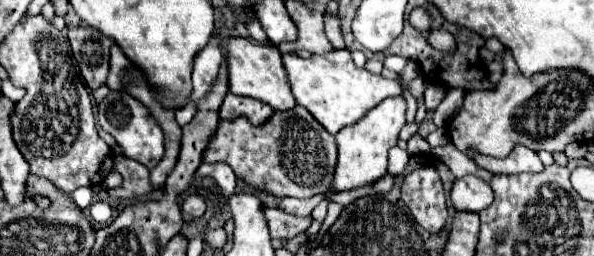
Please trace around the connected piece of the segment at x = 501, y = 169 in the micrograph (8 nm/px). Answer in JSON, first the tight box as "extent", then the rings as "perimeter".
{"extent":[471,145,543,175],"perimeter":[[[517,145],[509,157],[495,159],[485,155],[473,155],[471,157],[479,167],[491,171],[493,175],[519,175],[519,173],[539,173],[543,171],[543,163],[537,157],[535,151]]]}

